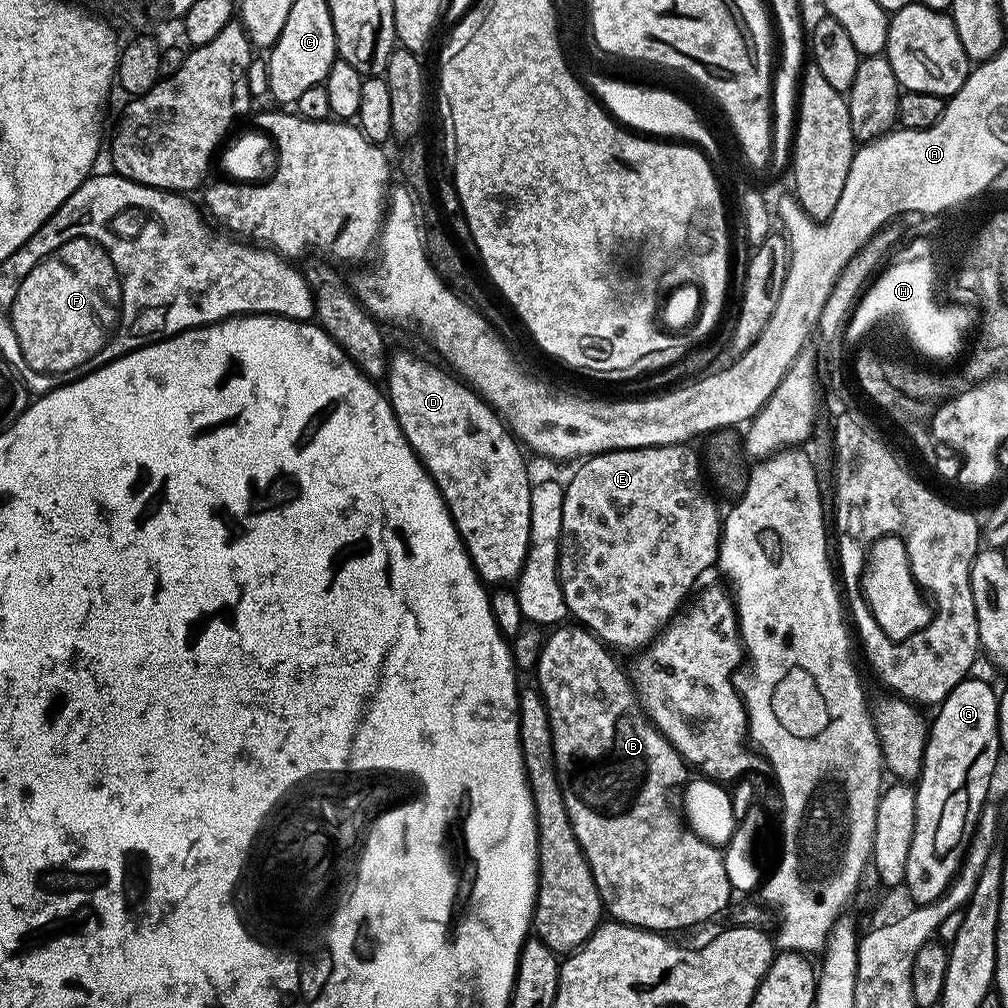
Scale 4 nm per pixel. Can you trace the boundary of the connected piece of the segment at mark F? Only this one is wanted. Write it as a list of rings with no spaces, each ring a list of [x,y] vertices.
[[[74,238],[58,246],[56,252],[34,266],[34,270],[30,270],[30,274],[26,274],[26,278],[22,278],[16,286],[12,325],[23,367],[57,378],[64,378],[67,372],[79,373],[84,363],[94,359],[116,335],[121,303],[120,275],[110,254],[98,241]]]

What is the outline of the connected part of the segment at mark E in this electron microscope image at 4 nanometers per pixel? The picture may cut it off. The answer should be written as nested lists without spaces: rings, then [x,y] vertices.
[[[683,443],[667,444],[657,448],[623,448],[617,452],[600,452],[597,456],[587,457],[579,465],[581,468],[573,474],[572,481],[567,481],[562,502],[560,557],[557,560],[561,590],[571,619],[576,619],[573,621],[579,622],[588,631],[593,632],[609,649],[621,648],[624,652],[632,652],[631,654],[647,649],[648,645],[668,627],[673,617],[681,611],[682,605],[689,599],[688,591],[693,590],[698,574],[706,567],[717,563],[722,512],[716,509],[715,502],[708,497],[708,492],[704,489],[706,480],[702,475],[701,457],[697,453],[695,456],[688,448],[691,447]]]

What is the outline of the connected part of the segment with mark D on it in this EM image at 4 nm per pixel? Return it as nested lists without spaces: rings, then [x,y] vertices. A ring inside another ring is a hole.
[[[392,352],[387,357],[386,395],[406,442],[410,442],[414,454],[424,463],[424,469],[432,475],[442,498],[448,503],[448,513],[456,523],[458,534],[464,539],[464,549],[481,580],[488,586],[508,586],[523,570],[530,543],[533,481],[528,480],[525,453],[496,409],[463,380],[441,368],[427,364],[408,352]]]

